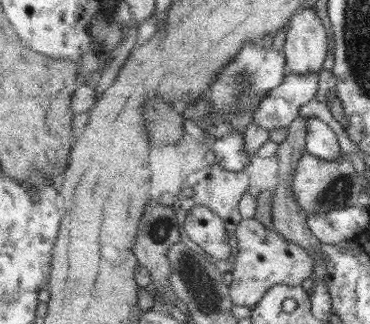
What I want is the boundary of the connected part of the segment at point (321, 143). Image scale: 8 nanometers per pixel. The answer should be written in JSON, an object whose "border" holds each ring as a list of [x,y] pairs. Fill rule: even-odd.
{"border":[[[310,117],[306,121],[306,137],[304,137],[304,150],[312,157],[318,157],[322,161],[338,161],[341,151],[334,132],[316,117]]]}

